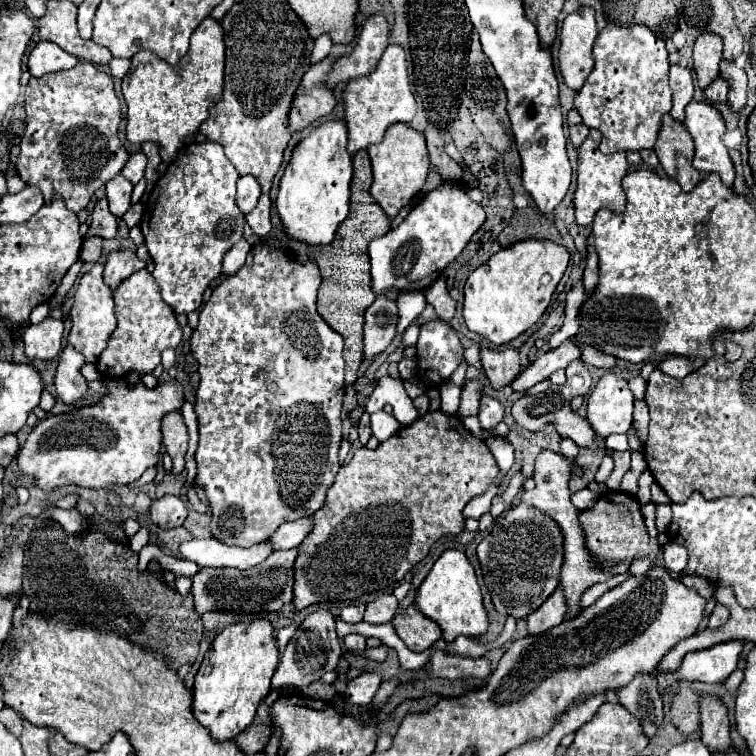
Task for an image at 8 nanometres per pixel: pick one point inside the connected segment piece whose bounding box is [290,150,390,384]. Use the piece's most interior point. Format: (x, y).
(346, 291)

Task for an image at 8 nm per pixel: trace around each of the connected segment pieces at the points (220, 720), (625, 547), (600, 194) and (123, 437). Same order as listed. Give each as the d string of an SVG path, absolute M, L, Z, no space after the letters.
M268 620L238 622L220 630L196 674L192 704L196 720L210 730L212 738L218 742L232 740L252 724L260 702L270 692L270 678L278 668L278 658L276 634Z
M604 492L604 496L590 508L580 514L582 528L586 532L588 550L594 554L596 560L600 560L604 566L614 566L616 562L632 560L636 556L648 556L648 530L644 526L644 518L640 512L640 504L634 496L624 492Z
M590 130L588 138L578 150L578 186L574 192L574 206L576 206L576 222L588 222L588 226L594 220L594 214L602 206L610 206L614 212L622 212L622 206L626 206L626 194L622 190L622 178L628 170L628 160L626 152L616 152L616 154L602 154L598 144L602 140L602 134L598 130Z
M112 378L106 380L108 392L102 396L100 402L84 408L74 408L66 414L48 416L38 426L34 426L32 434L28 436L24 448L18 452L18 468L24 476L32 476L38 486L50 496L56 486L76 484L82 488L98 490L110 484L128 484L140 478L140 474L156 466L160 460L160 446L162 446L162 418L168 412L180 412L184 406L184 388L182 384L172 378L166 382L148 388L144 382L130 384L126 378Z

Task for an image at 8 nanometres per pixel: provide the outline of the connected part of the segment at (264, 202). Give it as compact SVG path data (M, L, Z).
M262 194L258 200L258 206L246 216L246 222L258 236L266 236L270 232L270 198L268 194Z

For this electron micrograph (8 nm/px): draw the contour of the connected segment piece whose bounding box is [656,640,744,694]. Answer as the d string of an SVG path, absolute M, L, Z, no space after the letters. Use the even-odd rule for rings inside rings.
M728 640L706 650L686 654L682 668L678 672L656 674L660 694L678 680L706 682L706 684L724 682L736 670L742 654L742 646L744 646L744 640Z

